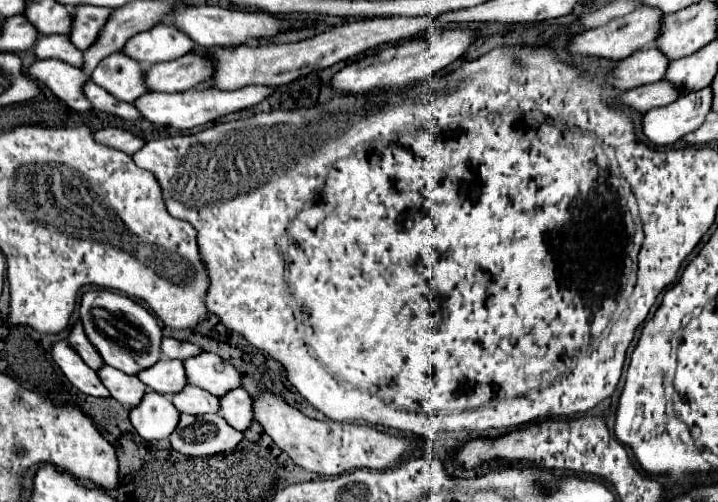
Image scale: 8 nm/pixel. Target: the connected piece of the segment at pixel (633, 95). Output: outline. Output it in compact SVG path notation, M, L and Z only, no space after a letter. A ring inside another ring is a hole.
M659 81L659 83L641 85L641 87L635 87L627 93L621 93L617 97L617 103L623 103L627 107L641 111L641 113L647 113L649 109L665 107L665 105L673 103L675 99L679 99L679 95L681 95L679 87L675 87L673 83Z

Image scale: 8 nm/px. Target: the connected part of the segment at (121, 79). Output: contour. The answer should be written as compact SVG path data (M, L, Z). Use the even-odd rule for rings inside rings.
M119 51L115 55L109 55L99 63L99 67L95 67L91 81L107 89L117 99L133 103L141 95L149 93L147 85L143 85L143 75L145 71L141 69L141 65Z

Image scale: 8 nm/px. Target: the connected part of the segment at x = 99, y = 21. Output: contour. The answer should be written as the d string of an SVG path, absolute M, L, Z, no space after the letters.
M81 5L75 7L75 17L73 17L73 29L71 29L71 43L85 51L95 43L95 35L103 29L103 23L111 17L111 9L107 7L95 7L95 5Z

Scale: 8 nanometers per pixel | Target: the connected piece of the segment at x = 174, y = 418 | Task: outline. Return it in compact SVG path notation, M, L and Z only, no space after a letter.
M149 391L141 405L137 405L135 409L131 409L131 423L137 429L137 433L147 439L167 439L171 435L171 431L175 431L177 423L179 423L179 411L177 407L171 403L169 397Z

